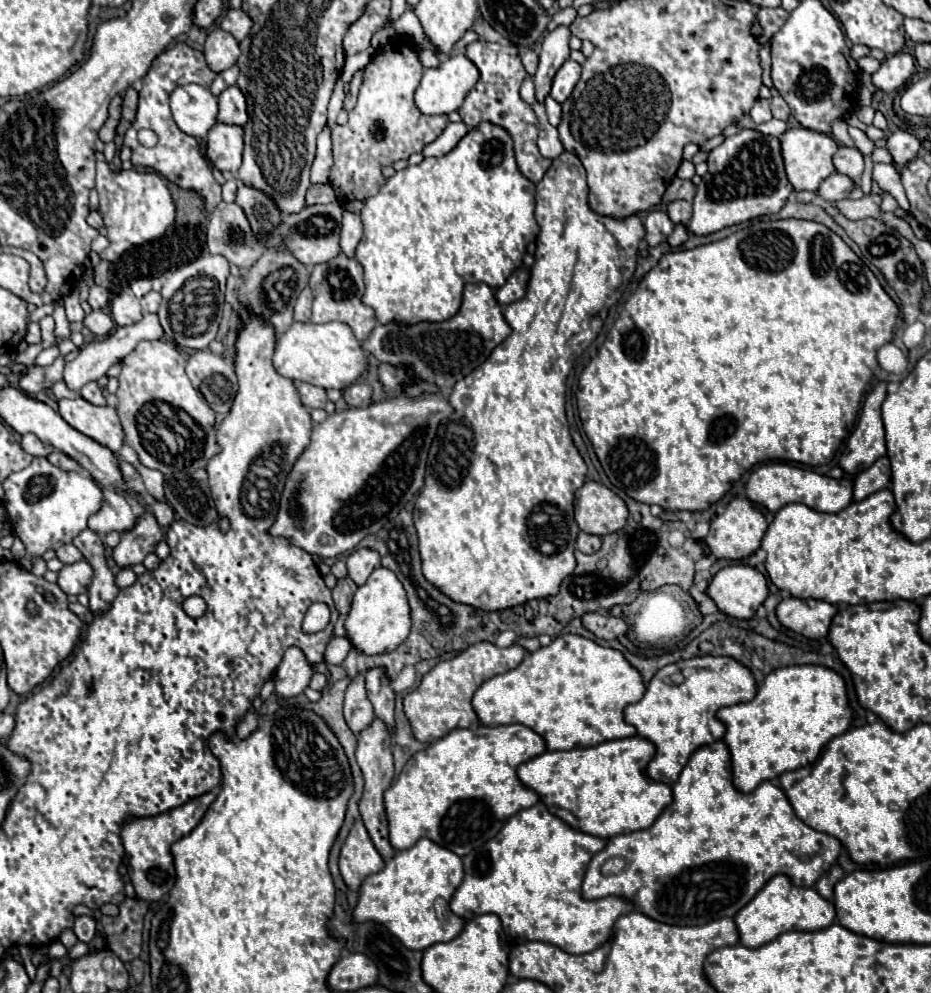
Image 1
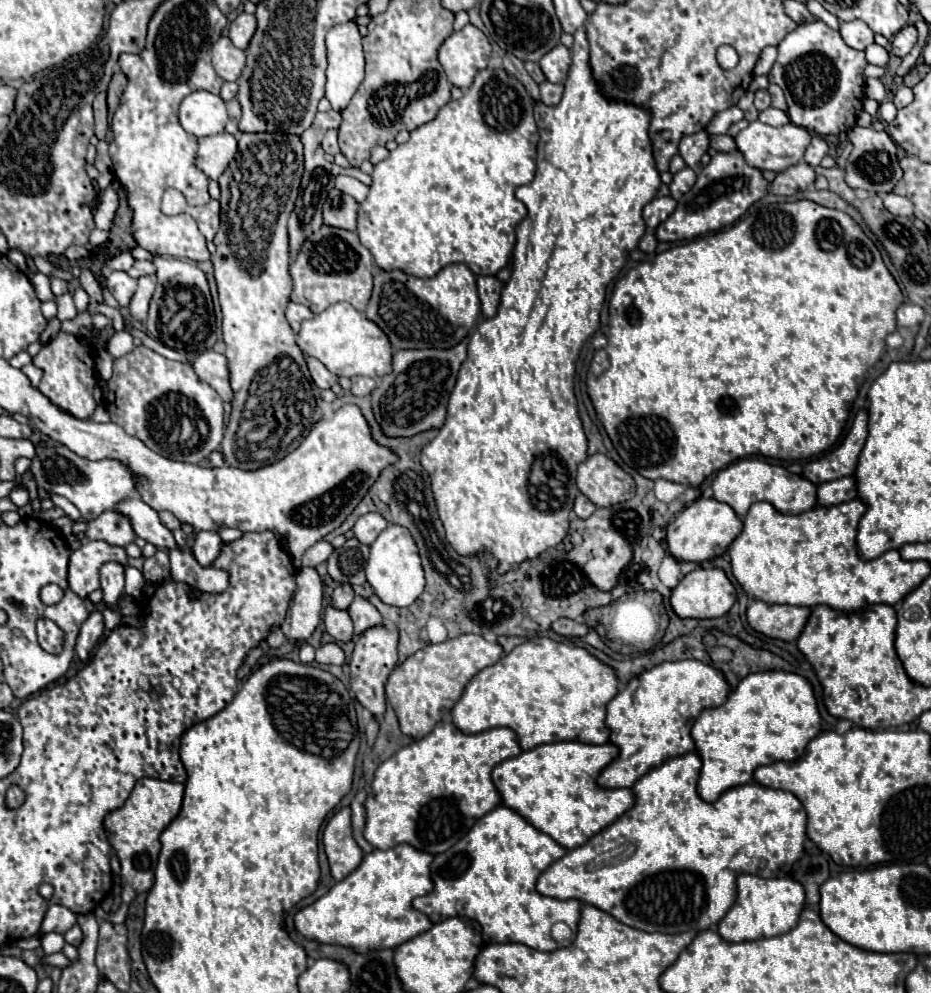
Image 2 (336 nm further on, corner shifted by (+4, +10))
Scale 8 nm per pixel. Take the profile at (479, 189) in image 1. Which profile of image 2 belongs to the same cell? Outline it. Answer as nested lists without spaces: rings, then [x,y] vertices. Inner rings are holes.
[[[487,67],[487,69],[479,71],[473,85],[467,89],[467,93],[461,99],[449,101],[431,123],[425,123],[425,125],[417,127],[415,131],[411,131],[411,139],[407,143],[401,143],[395,151],[391,151],[391,155],[385,161],[375,165],[375,171],[371,175],[373,183],[369,187],[369,195],[359,205],[359,211],[357,211],[359,241],[371,251],[375,265],[383,271],[403,271],[417,279],[431,279],[443,267],[447,267],[451,263],[463,263],[475,275],[497,275],[497,271],[507,265],[507,261],[515,249],[515,229],[527,215],[527,207],[515,197],[515,189],[521,185],[529,185],[535,177],[537,141],[539,141],[539,131],[537,131],[537,125],[533,119],[533,99],[529,97],[525,87],[515,77],[511,77],[503,67]]]

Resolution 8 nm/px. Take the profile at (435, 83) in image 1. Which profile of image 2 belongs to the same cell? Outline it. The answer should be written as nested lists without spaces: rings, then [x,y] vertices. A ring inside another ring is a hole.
[[[465,25],[461,31],[449,35],[439,49],[439,63],[451,85],[467,91],[473,77],[487,67],[491,45],[483,31],[473,25]]]

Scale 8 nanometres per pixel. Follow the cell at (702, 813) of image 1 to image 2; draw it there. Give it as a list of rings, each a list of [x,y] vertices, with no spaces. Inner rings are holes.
[[[697,751],[679,755],[669,759],[667,763],[663,763],[657,769],[651,769],[647,775],[643,775],[643,779],[639,779],[639,783],[633,785],[635,791],[635,805],[623,815],[619,817],[615,823],[611,823],[609,827],[605,827],[603,831],[599,831],[597,835],[593,835],[585,845],[567,851],[559,861],[555,861],[551,867],[547,867],[547,871],[539,877],[537,881],[537,891],[541,895],[547,897],[555,897],[555,899],[577,899],[581,903],[589,903],[593,907],[599,907],[601,911],[611,913],[615,919],[619,919],[621,923],[641,929],[641,931],[659,931],[659,933],[683,933],[683,931],[705,931],[715,927],[723,915],[731,909],[731,905],[737,899],[737,877],[741,873],[751,873],[751,875],[759,875],[759,877],[785,877],[791,873],[791,865],[795,865],[803,853],[805,853],[805,839],[807,839],[807,813],[801,805],[801,801],[783,789],[771,789],[771,787],[763,787],[759,783],[747,783],[747,785],[739,785],[739,787],[731,787],[727,789],[717,801],[707,803],[699,797],[697,793],[697,773],[701,769],[701,757]]]

